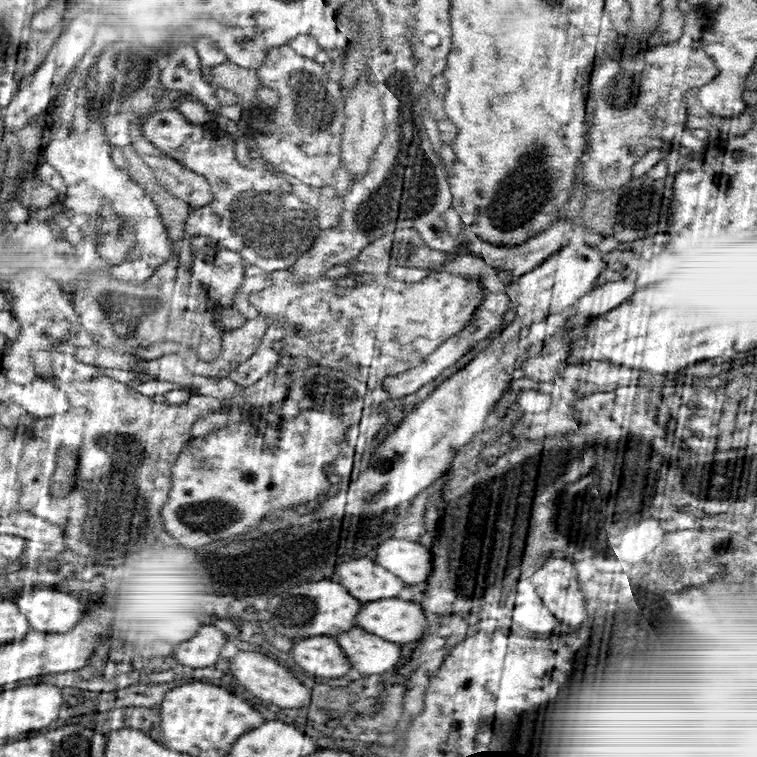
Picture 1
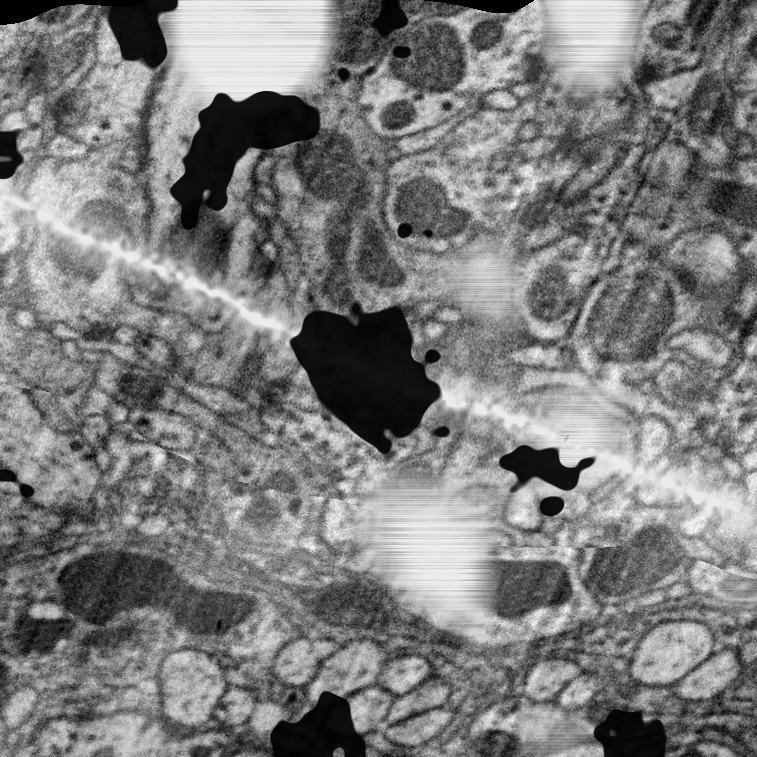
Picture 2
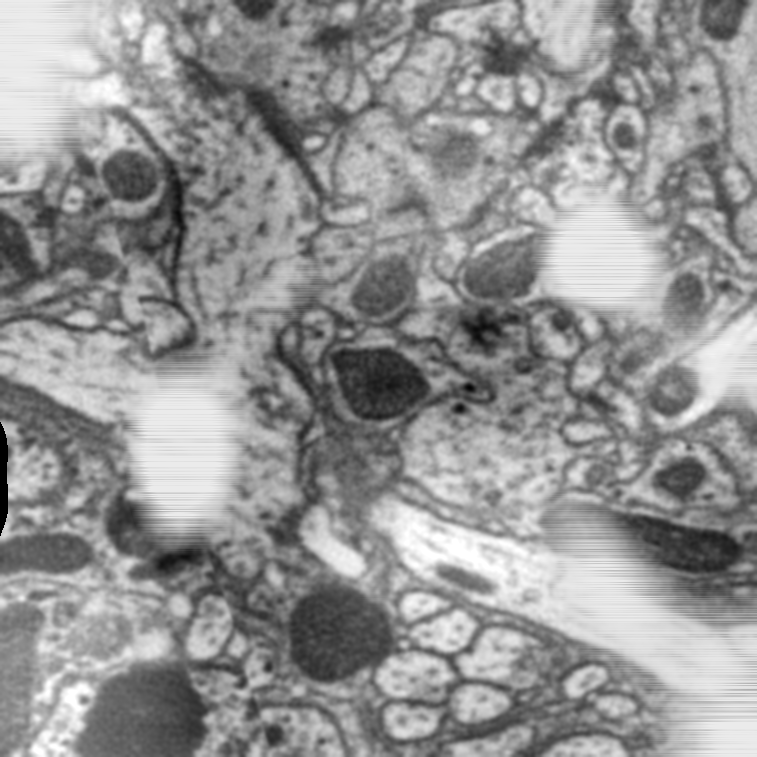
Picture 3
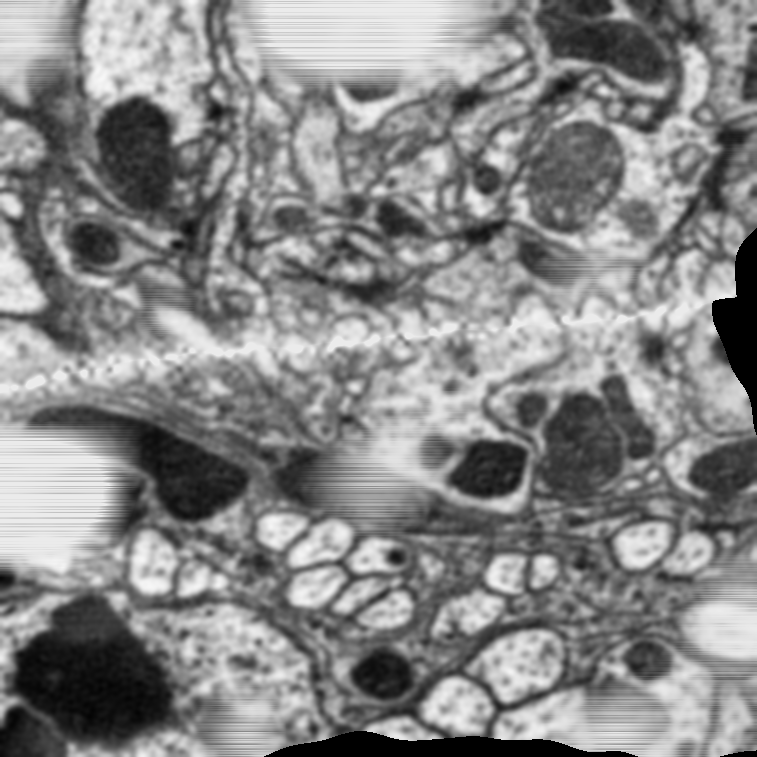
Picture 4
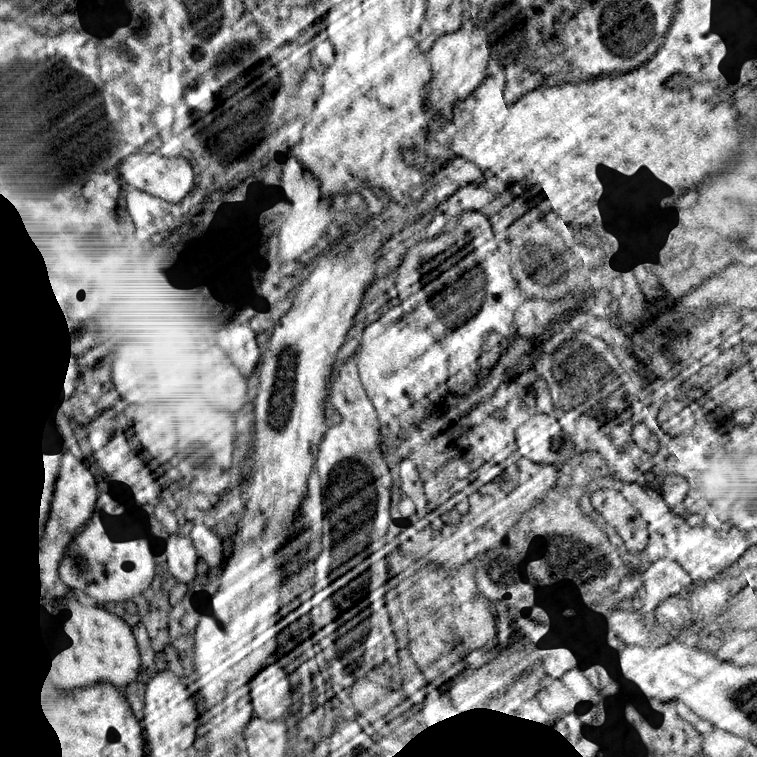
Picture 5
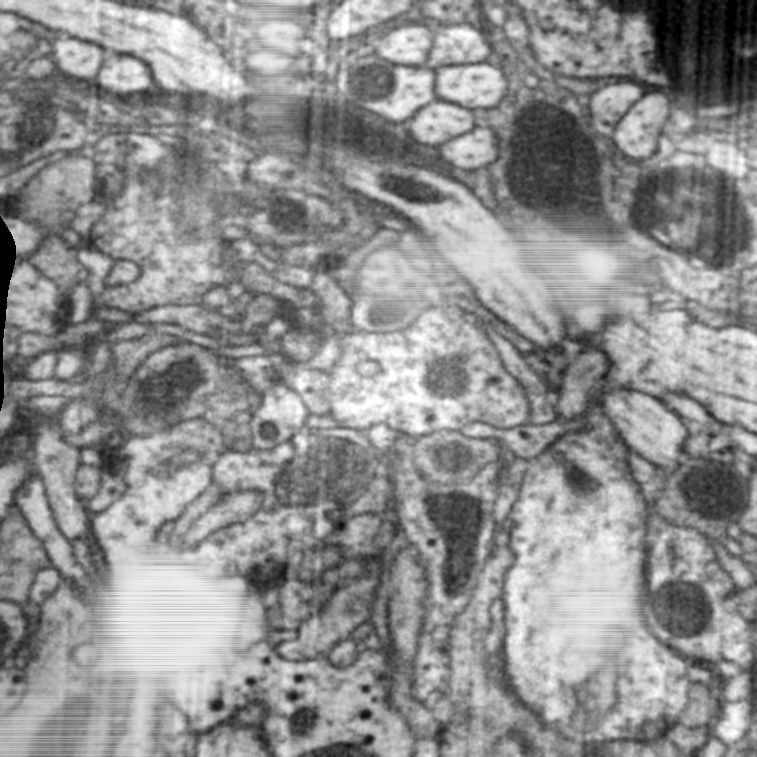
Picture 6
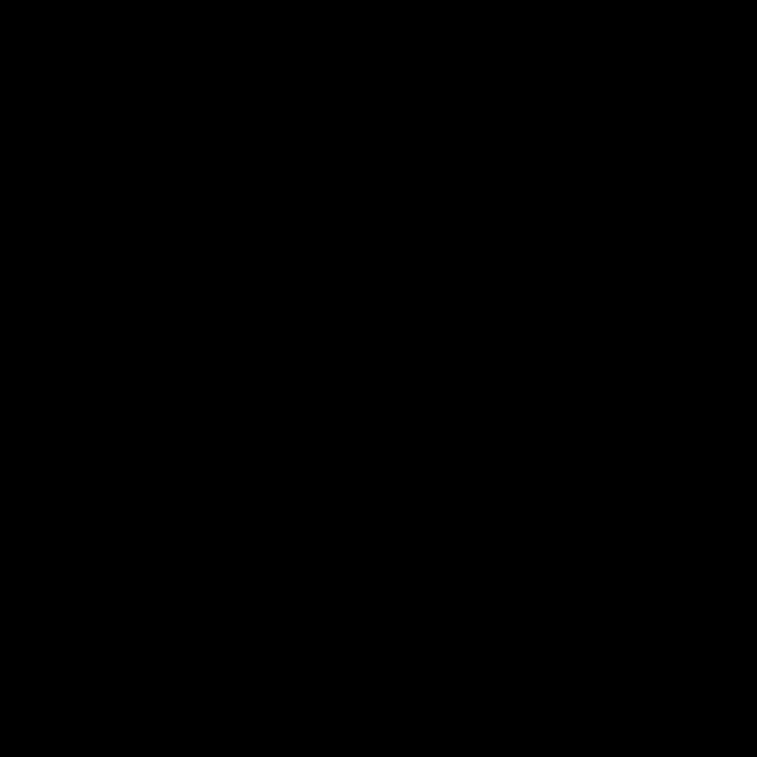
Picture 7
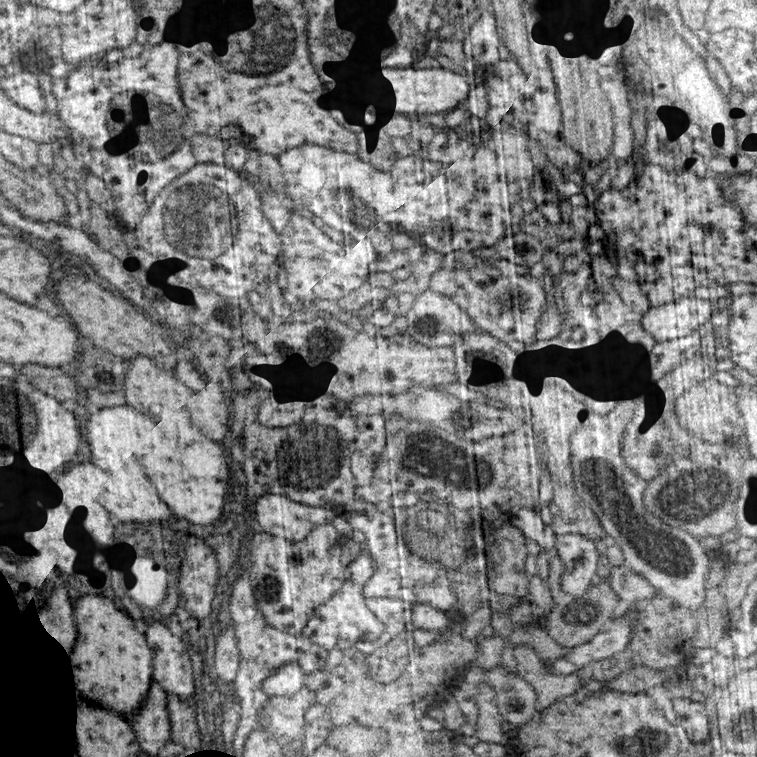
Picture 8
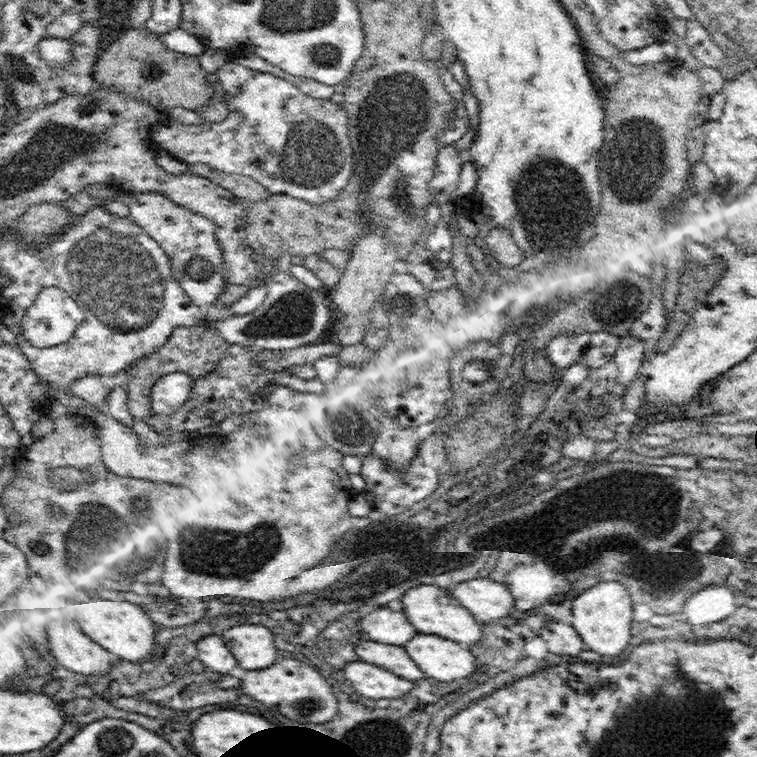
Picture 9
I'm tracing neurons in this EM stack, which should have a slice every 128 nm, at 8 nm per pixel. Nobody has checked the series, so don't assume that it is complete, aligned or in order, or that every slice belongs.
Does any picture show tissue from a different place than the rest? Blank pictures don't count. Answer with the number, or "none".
8

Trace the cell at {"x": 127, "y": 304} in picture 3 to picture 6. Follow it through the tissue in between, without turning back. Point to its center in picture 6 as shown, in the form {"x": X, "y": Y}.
{"x": 647, "y": 428}

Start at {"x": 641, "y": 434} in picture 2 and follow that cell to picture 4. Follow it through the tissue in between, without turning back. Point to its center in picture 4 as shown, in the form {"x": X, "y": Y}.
{"x": 617, "y": 282}

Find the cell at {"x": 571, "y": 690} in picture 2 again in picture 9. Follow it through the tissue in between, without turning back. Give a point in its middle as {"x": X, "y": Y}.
{"x": 212, "y": 653}

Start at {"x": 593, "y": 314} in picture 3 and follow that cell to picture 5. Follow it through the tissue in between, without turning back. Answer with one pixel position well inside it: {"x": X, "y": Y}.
{"x": 493, "y": 507}

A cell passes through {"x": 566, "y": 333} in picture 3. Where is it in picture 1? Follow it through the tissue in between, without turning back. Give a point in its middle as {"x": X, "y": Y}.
{"x": 221, "y": 272}

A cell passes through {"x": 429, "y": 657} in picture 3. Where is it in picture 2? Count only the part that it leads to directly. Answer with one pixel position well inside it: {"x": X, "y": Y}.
{"x": 358, "y": 714}

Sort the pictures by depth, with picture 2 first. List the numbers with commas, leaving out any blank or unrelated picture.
2, 9, 4, 1, 6, 5, 3

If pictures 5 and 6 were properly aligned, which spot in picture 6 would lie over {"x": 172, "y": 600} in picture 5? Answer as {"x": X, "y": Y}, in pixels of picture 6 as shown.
{"x": 232, "y": 11}

